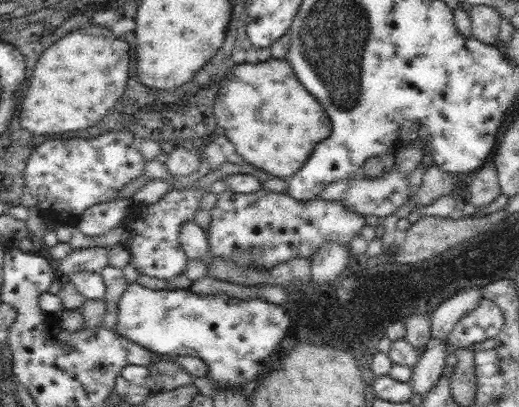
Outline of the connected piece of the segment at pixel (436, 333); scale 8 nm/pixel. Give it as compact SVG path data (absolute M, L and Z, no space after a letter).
M471 288L460 291L449 297L433 311L431 318L432 339L442 339L446 342L447 336L452 332L454 325L471 310L478 308L483 299L480 288Z

